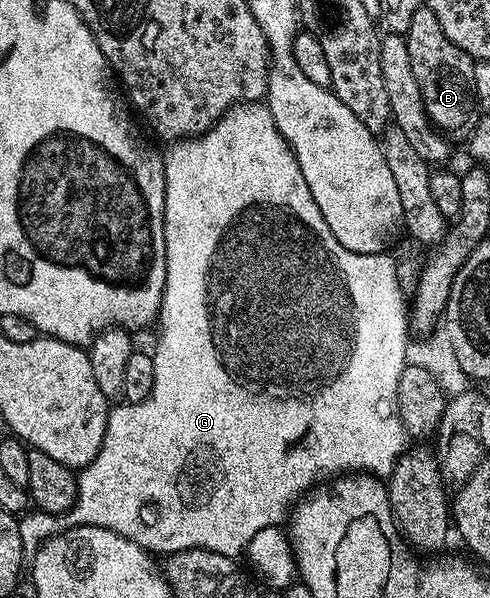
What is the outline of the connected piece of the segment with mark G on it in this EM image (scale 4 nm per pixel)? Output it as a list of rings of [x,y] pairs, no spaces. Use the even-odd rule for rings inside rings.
[[[267,103],[238,104],[224,113],[209,132],[175,141],[169,148],[172,149],[163,153],[166,284],[158,317],[160,333],[156,336],[156,352],[151,353],[154,390],[150,390],[146,402],[120,402],[109,411],[102,446],[94,462],[79,473],[76,501],[70,511],[63,513],[62,519],[39,510],[19,517],[25,553],[35,553],[52,535],[63,532],[66,525],[93,524],[114,530],[114,534],[130,538],[130,542],[153,554],[201,548],[236,558],[245,551],[254,534],[272,525],[283,525],[302,497],[317,486],[345,474],[388,478],[409,447],[410,433],[396,410],[398,382],[410,356],[410,304],[403,294],[397,262],[383,252],[358,254],[346,250],[330,234],[330,226],[326,226],[326,218],[322,218],[322,210],[318,210],[318,202],[314,202],[314,194],[310,194],[310,186],[306,186],[306,178],[302,178],[302,170],[298,170],[298,162],[282,138]]]

